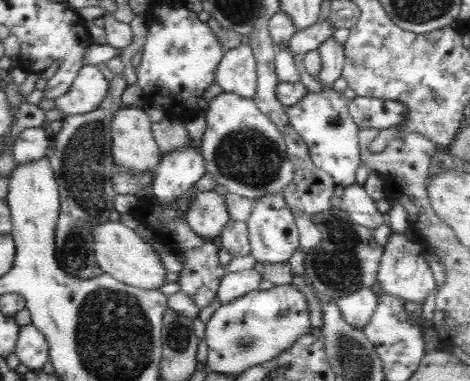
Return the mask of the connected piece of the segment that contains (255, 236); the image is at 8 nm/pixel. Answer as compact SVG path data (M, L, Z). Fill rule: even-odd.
M265 194L265 196L254 199L253 210L246 224L249 232L250 254L256 262L288 262L297 247L300 246L299 231L294 218L295 215L281 194Z

